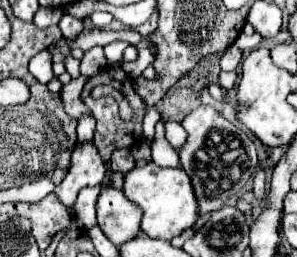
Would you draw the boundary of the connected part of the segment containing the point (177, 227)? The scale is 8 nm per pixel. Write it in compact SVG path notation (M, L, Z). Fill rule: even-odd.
M155 163L135 167L125 175L123 193L129 201L143 209L141 231L151 239L171 241L173 237L181 235L183 229L193 227L197 221L197 201L193 195L193 187L189 183L189 175L185 175L181 167L157 167Z

